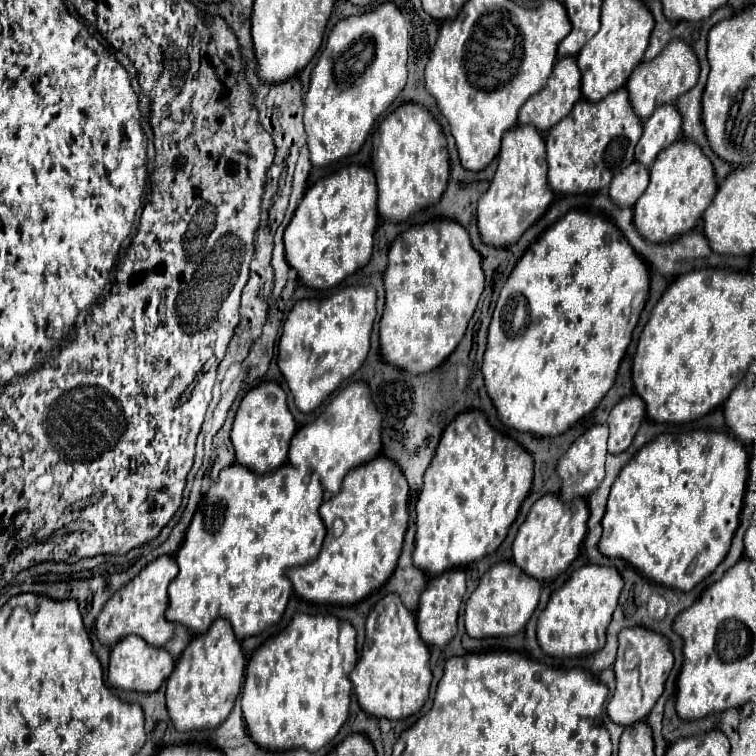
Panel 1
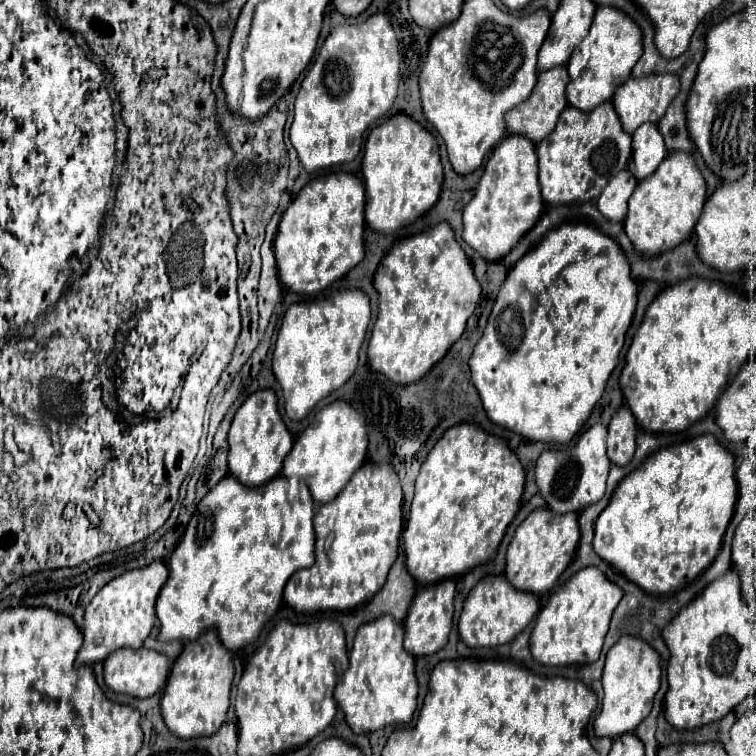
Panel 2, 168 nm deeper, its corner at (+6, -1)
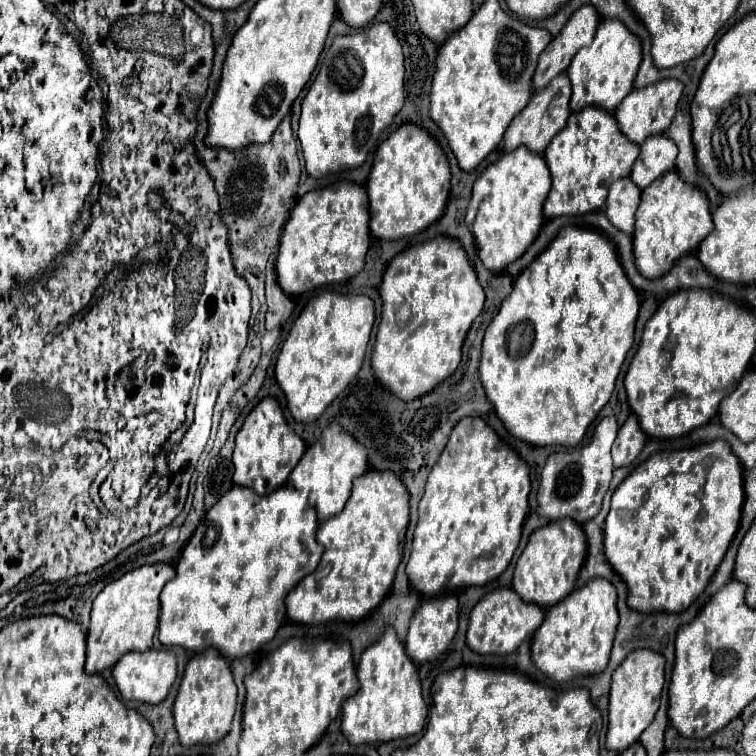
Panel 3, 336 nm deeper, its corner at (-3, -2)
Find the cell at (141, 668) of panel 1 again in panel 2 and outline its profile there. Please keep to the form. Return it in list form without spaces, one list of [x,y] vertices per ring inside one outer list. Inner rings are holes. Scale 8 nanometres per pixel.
[[[120,648],[104,660],[104,680],[106,680],[106,684],[114,692],[130,694],[130,696],[136,696],[136,698],[148,698],[148,696],[156,694],[160,688],[164,688],[168,672],[170,672],[168,658],[164,654],[160,654],[156,650],[148,650],[148,648],[140,648],[140,650]]]

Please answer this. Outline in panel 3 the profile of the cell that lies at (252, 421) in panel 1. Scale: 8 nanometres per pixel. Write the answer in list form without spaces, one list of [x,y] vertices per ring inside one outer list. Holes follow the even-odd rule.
[[[267,397],[249,413],[249,417],[245,419],[243,427],[235,437],[233,481],[241,487],[255,489],[259,495],[269,495],[277,487],[283,487],[289,481],[291,471],[295,469],[303,453],[305,453],[305,443],[287,425],[279,403]]]

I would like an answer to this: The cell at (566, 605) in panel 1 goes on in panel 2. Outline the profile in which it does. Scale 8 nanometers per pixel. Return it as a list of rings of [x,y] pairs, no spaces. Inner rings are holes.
[[[588,566],[576,572],[564,586],[560,586],[540,610],[530,636],[530,652],[536,662],[546,666],[562,664],[592,664],[602,652],[604,636],[614,608],[622,598],[622,588],[612,584],[600,568]]]

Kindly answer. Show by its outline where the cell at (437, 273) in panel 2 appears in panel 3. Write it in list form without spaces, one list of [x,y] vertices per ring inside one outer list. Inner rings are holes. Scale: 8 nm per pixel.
[[[439,235],[423,245],[401,251],[385,269],[383,283],[379,287],[383,299],[381,323],[377,329],[377,341],[373,345],[371,367],[379,383],[399,399],[417,399],[443,383],[461,361],[461,347],[473,319],[481,313],[485,303],[485,291],[477,281],[473,267],[457,239]]]

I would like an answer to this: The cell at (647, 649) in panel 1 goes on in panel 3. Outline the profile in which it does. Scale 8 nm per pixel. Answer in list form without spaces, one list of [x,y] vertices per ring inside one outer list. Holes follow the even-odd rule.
[[[631,651],[625,661],[617,667],[611,681],[609,693],[609,729],[607,729],[607,743],[605,747],[611,751],[625,751],[633,743],[639,741],[639,735],[651,725],[663,691],[663,673],[665,673],[665,659],[655,651]]]

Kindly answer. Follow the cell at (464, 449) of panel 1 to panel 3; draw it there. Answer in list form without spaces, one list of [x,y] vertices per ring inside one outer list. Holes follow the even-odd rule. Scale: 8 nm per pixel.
[[[465,417],[453,429],[453,435],[435,463],[425,495],[419,503],[419,521],[415,527],[407,577],[411,587],[425,595],[449,595],[463,587],[479,587],[497,579],[511,563],[521,539],[521,527],[529,513],[527,495],[531,491],[527,463],[479,417]]]

